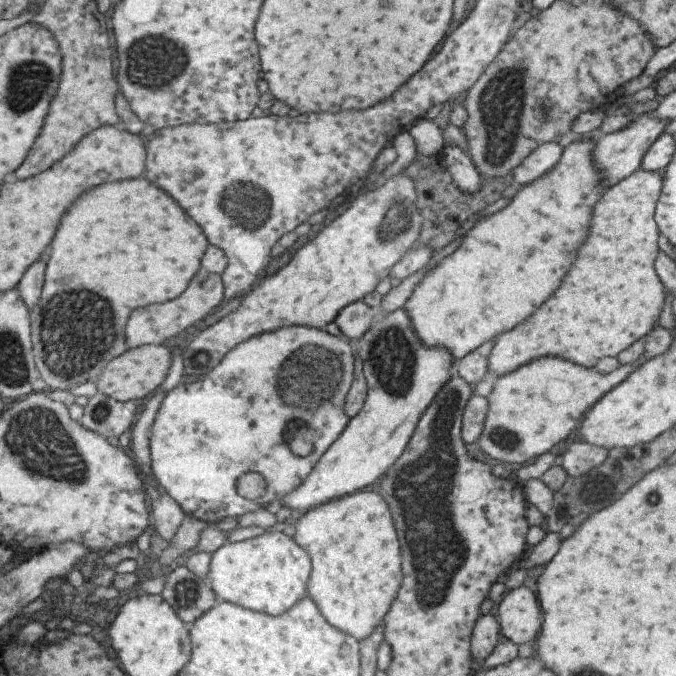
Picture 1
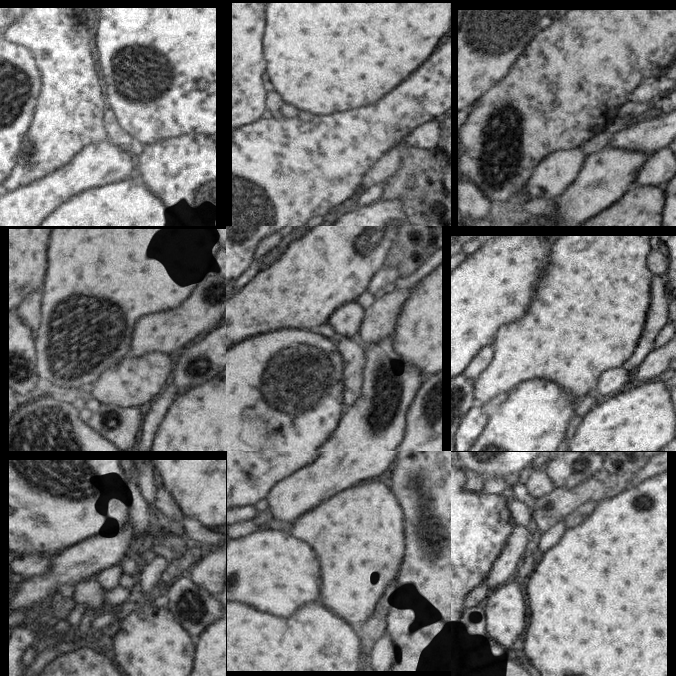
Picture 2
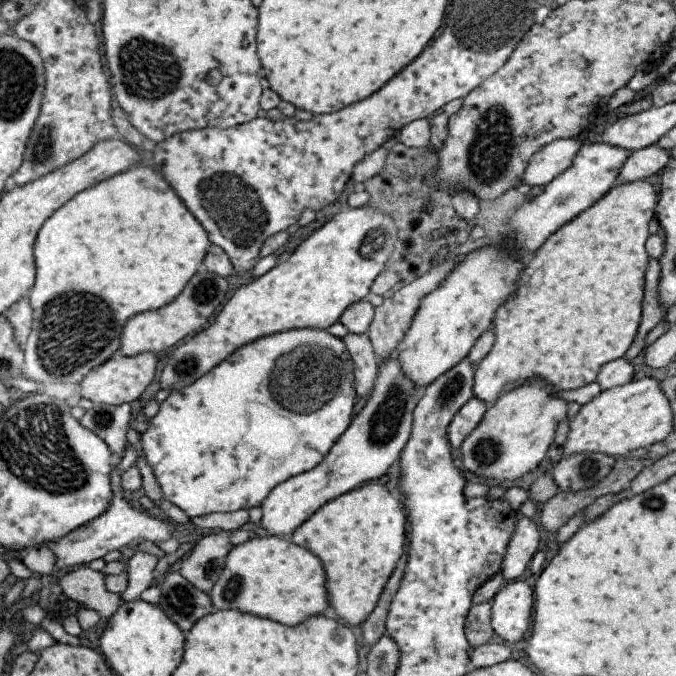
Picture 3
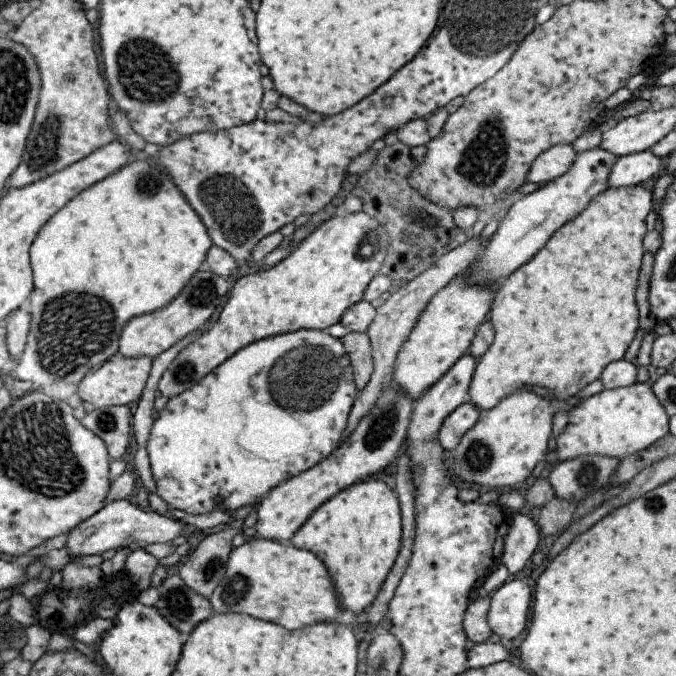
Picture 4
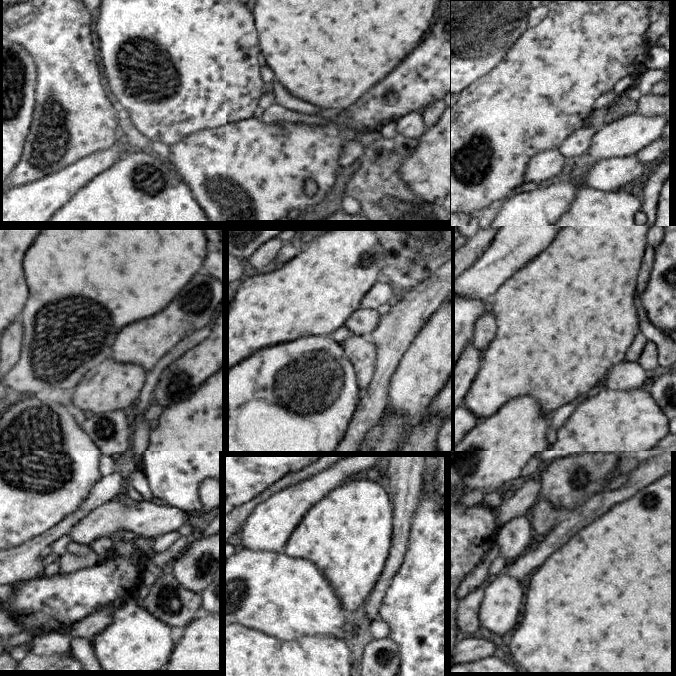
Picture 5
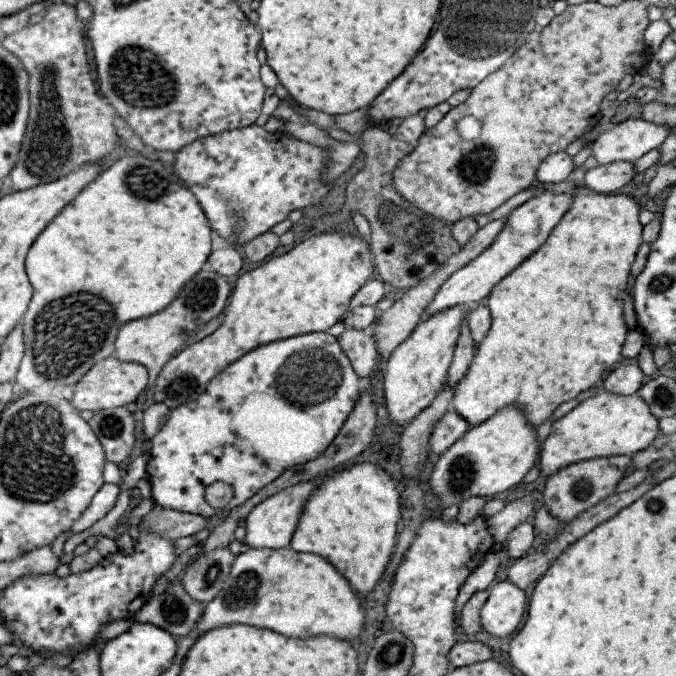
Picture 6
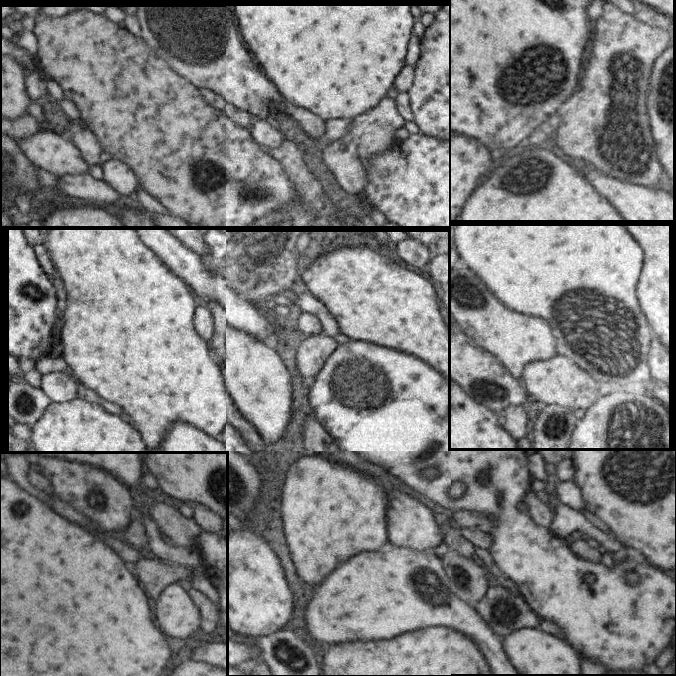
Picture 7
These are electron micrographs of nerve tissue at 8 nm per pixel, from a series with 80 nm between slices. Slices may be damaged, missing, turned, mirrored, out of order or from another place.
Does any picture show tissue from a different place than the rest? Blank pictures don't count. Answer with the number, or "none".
none

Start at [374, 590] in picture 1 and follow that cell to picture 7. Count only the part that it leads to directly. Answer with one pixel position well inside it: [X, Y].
[331, 513]

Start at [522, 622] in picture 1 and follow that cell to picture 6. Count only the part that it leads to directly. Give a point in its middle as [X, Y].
[503, 610]

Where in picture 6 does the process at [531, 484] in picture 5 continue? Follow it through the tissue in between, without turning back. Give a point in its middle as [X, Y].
[514, 512]

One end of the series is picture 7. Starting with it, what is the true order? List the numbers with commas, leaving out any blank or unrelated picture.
7, 6, 5, 4, 3, 2, 1

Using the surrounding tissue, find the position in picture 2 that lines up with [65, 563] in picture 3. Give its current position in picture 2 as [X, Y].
[74, 572]

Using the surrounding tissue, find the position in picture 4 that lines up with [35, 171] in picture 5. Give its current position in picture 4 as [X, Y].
[33, 176]

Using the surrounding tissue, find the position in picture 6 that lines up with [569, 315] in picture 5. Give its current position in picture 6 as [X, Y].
[565, 315]

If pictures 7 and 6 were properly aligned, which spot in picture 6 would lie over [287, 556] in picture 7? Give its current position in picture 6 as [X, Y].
[392, 558]

